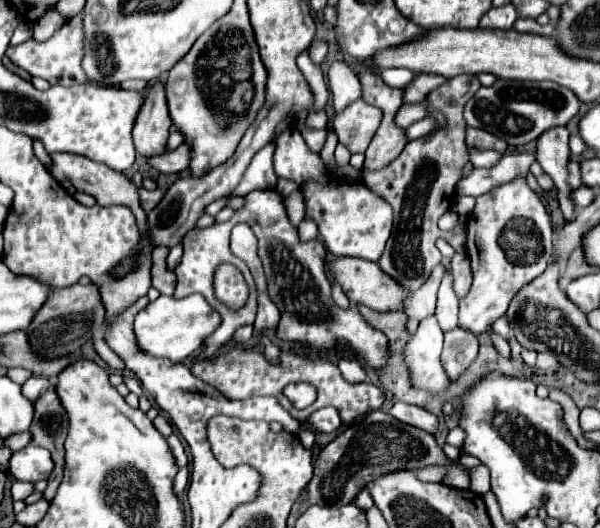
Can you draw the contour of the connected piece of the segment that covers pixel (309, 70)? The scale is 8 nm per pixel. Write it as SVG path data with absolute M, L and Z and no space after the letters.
M308 49L298 55L298 67L306 75L306 81L312 87L312 91L316 93L314 95L316 97L316 107L312 111L324 109L326 107L326 101L328 101L328 95L330 95L328 93L328 85L326 85L326 79L322 75L322 67L316 65L316 63L312 63L312 59L308 55Z

